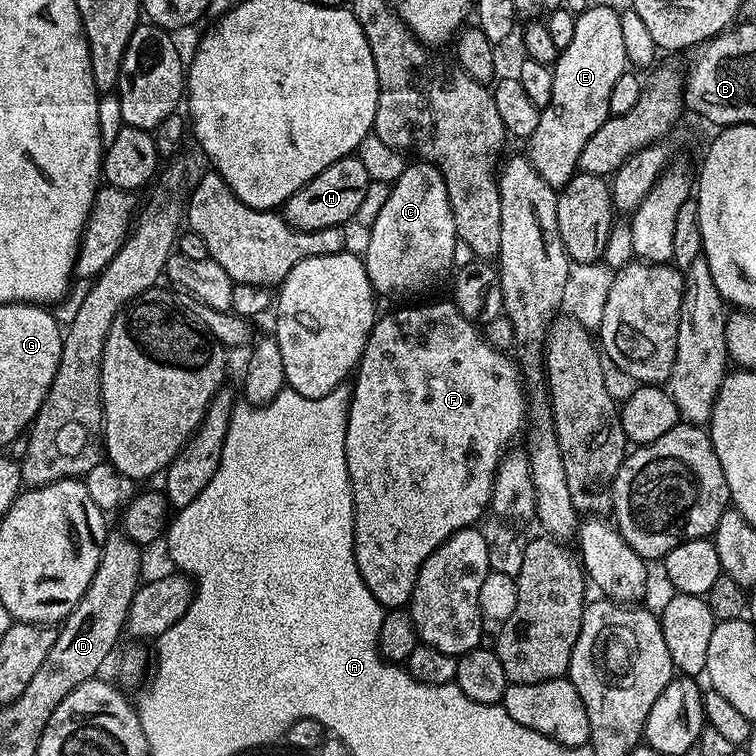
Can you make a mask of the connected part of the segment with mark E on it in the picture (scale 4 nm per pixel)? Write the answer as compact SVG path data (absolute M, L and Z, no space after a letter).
M593 3L585 12L577 15L574 22L574 39L570 41L570 46L559 49L556 62L551 65L554 90L550 94L550 102L540 109L538 126L534 126L534 134L526 140L528 161L553 190L563 188L576 175L586 142L594 138L594 130L598 130L598 126L602 126L602 122L609 118L610 90L628 67L626 46L622 42L620 12L608 4Z

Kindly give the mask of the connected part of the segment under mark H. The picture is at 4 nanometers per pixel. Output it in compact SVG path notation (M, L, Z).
M353 154L346 156L344 159L326 166L322 174L318 174L310 182L306 182L282 205L282 215L293 228L303 232L313 232L323 228L338 228L347 225L347 220L351 221L356 215L356 211L362 205L362 200L370 196L370 179L366 166L359 155Z

